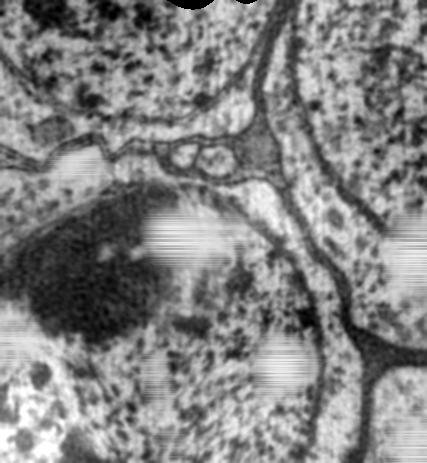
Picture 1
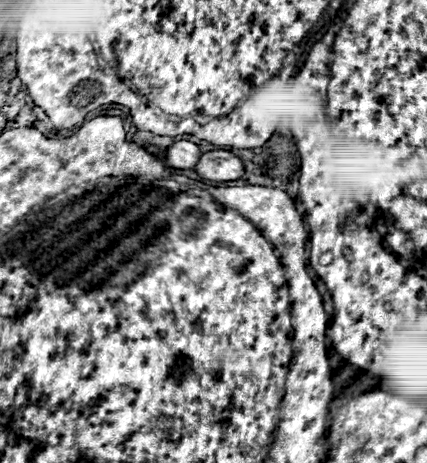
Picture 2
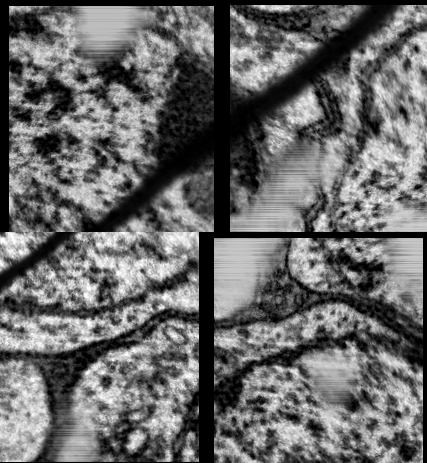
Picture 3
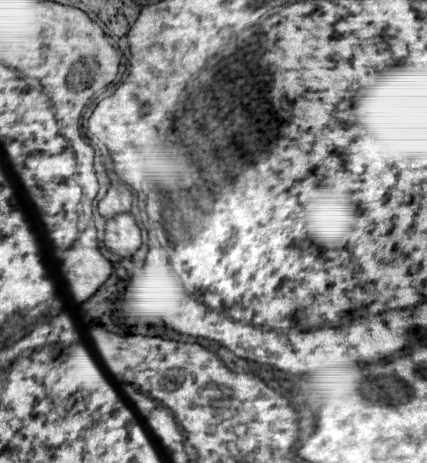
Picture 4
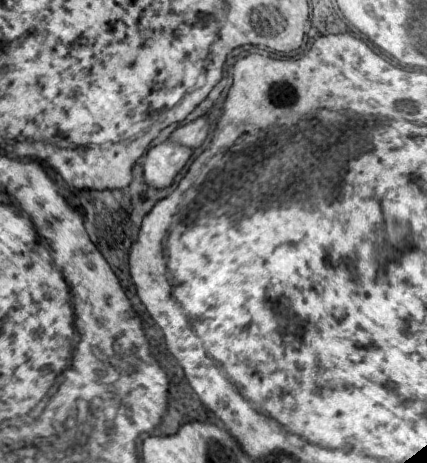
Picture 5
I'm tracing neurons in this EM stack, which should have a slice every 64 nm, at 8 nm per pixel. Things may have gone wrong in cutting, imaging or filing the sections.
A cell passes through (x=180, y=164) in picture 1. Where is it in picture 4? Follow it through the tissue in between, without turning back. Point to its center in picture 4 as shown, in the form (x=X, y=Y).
(x=117, y=199)

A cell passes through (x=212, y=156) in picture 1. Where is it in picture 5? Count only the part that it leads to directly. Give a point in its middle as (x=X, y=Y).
(x=162, y=164)

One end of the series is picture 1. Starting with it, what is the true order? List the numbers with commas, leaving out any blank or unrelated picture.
1, 2, 3, 4, 5

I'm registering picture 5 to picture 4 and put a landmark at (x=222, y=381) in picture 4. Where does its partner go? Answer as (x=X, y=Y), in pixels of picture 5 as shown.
(x=140, y=355)

